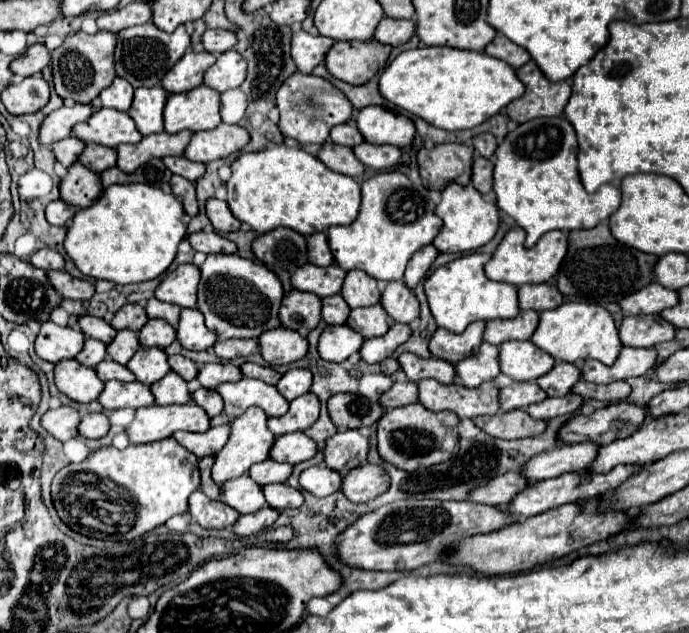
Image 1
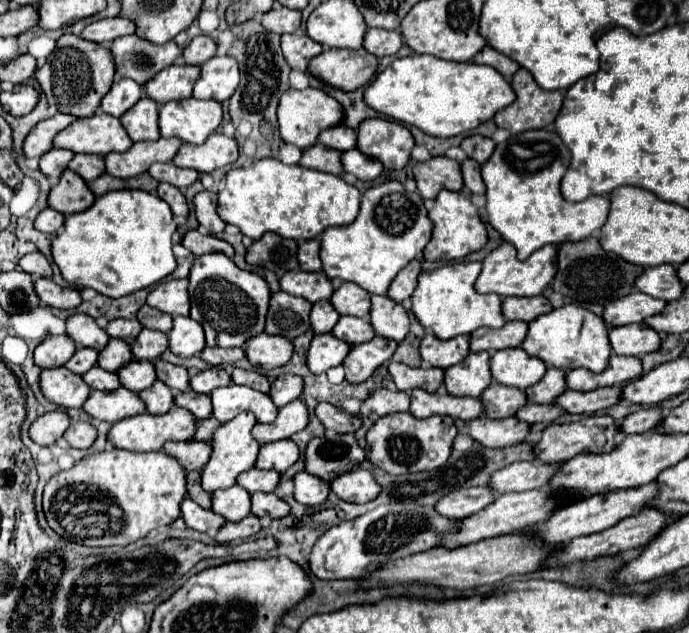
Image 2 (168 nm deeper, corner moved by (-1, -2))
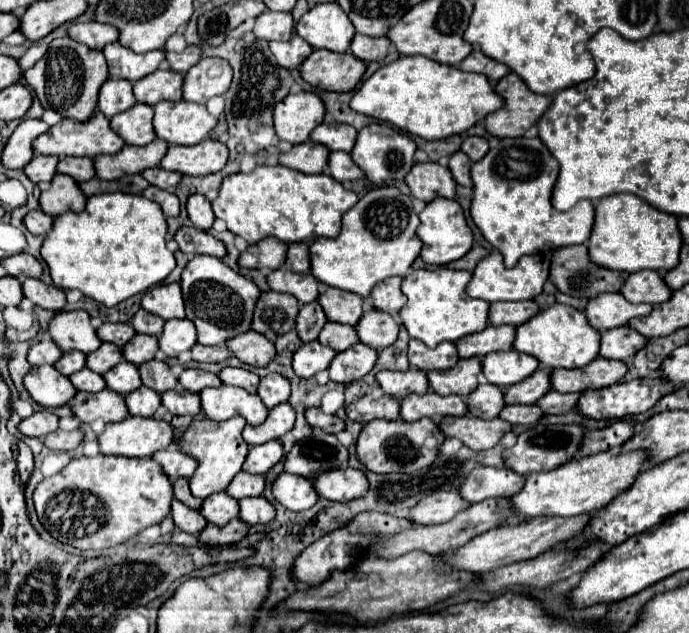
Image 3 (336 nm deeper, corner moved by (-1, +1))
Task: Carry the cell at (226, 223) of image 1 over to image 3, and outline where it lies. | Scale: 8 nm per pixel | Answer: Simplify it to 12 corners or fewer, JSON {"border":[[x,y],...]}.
{"border":[[190,195],[186,209],[194,227],[208,231],[216,217],[204,195]]}

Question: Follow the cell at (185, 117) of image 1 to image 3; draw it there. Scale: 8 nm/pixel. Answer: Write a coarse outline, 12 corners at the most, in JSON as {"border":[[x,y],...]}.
{"border":[[160,101],[156,137],[174,145],[204,141],[218,119],[204,103]]}

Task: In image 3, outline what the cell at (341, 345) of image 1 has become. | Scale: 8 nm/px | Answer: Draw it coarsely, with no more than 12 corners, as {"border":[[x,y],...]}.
{"border":[[316,339],[294,353],[296,375],[328,369],[336,351]]}

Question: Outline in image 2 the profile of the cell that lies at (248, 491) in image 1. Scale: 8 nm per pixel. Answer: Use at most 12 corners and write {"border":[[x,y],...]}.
{"border":[[240,486],[216,490],[212,510],[226,522],[250,514],[250,494]]}

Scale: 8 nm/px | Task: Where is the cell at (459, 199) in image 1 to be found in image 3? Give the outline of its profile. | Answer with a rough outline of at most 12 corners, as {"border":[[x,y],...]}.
{"border":[[434,199],[416,233],[428,265],[464,257],[474,241],[456,199]]}

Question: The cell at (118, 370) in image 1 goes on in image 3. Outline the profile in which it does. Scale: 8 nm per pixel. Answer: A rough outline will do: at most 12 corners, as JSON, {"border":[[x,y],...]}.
{"border":[[82,369],[70,375],[78,391],[104,391],[104,377]]}

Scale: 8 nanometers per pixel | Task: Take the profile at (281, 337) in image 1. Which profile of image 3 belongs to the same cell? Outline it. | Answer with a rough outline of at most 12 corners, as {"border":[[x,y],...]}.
{"border":[[256,331],[228,339],[242,363],[264,367],[276,345]]}

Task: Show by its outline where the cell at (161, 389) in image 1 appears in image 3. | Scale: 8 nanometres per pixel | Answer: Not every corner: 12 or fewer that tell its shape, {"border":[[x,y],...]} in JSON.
{"border":[[140,387],[126,395],[130,415],[152,417],[162,405],[158,391]]}

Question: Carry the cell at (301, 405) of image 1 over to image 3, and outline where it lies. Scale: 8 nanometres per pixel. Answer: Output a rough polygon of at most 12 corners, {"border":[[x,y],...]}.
{"border":[[290,403],[274,407],[262,425],[246,425],[248,445],[262,445],[292,431]]}

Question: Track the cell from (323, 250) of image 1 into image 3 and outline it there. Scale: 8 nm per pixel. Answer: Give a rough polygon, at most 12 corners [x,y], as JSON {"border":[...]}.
{"border":[[290,243],[286,267],[310,273],[308,243]]}

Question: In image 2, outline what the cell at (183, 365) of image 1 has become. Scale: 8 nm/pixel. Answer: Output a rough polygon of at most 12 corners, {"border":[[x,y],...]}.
{"border":[[154,360],[156,378],[172,394],[188,390],[186,368]]}

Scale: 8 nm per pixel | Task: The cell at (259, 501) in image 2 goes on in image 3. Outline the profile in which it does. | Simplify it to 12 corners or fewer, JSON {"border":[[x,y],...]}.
{"border":[[260,497],[240,499],[244,523],[268,523],[276,517],[274,505]]}

